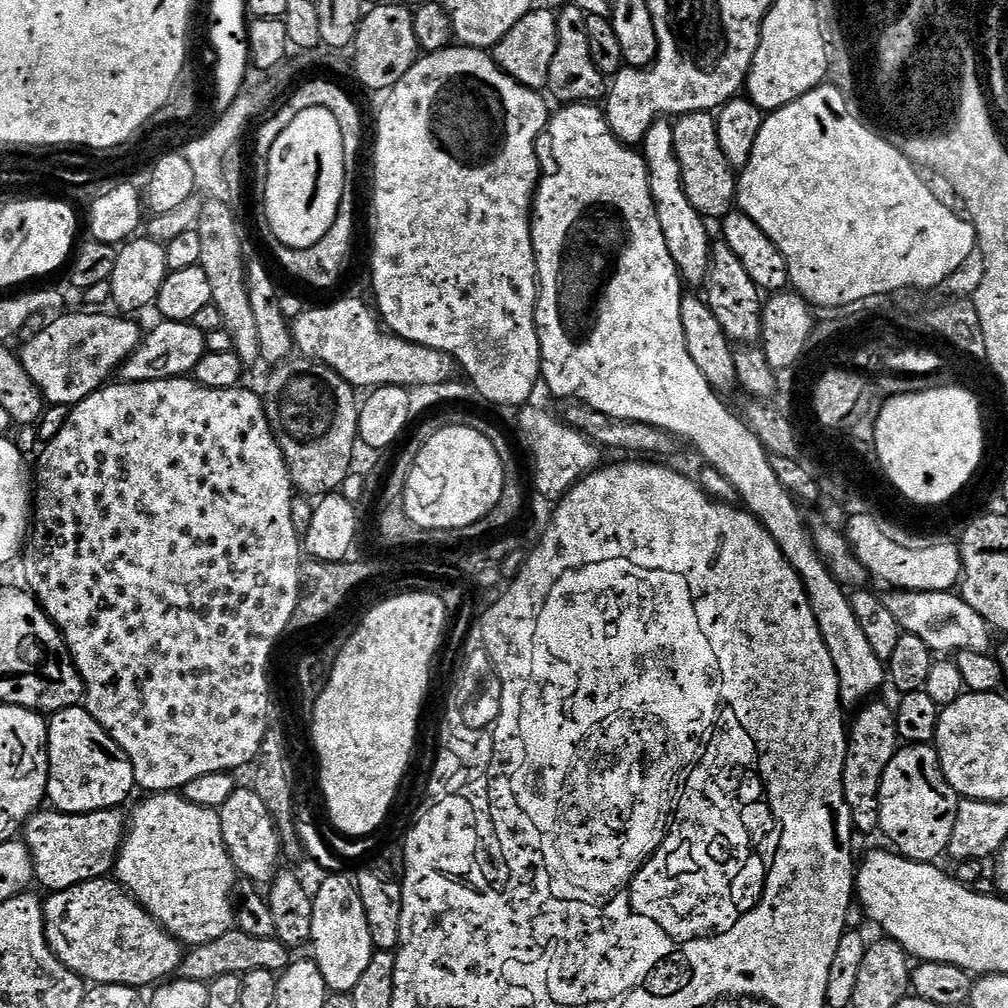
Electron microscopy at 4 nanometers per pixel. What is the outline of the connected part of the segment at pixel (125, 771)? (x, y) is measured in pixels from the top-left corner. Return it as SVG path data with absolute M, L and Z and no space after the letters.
M87 707L64 708L48 720L47 803L55 811L82 814L120 808L136 788L132 760L118 747Z

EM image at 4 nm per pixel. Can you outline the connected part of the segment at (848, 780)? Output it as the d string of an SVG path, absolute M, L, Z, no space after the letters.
M884 704L865 705L866 707L849 729L846 765L843 766L843 792L847 808L851 812L853 829L860 835L870 834L879 829L880 786L882 774L891 758L900 747L896 717L893 709Z

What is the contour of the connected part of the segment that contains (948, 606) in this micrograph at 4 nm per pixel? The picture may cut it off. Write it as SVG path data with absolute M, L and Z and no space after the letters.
M892 590L887 594L888 609L890 614L894 614L894 618L898 618L901 629L910 635L917 635L933 653L959 654L967 651L987 653L993 647L991 636L993 633L989 624L982 618L982 614L975 612L955 591Z

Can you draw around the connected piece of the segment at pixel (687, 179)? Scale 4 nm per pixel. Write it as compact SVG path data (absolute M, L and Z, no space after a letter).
M691 112L679 117L672 124L672 128L673 148L676 151L678 166L681 167L681 184L686 198L702 217L709 221L723 221L734 208L737 177L726 162L722 148L718 146L715 115L712 112Z

